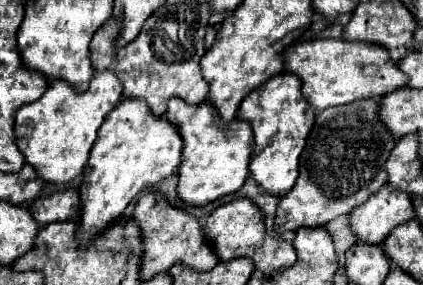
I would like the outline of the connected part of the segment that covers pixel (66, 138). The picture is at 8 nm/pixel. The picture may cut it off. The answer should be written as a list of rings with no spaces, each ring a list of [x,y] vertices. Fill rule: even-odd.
[[[112,72],[94,76],[90,88],[82,96],[78,96],[70,86],[62,84],[62,80],[54,80],[54,84],[48,84],[42,98],[22,106],[16,112],[16,146],[26,162],[36,170],[38,178],[42,178],[46,184],[68,184],[82,174],[98,128],[120,100],[122,84],[118,84],[118,78]]]

